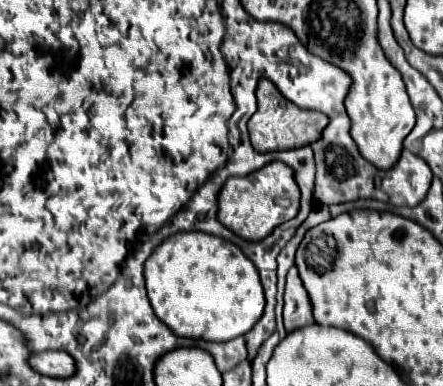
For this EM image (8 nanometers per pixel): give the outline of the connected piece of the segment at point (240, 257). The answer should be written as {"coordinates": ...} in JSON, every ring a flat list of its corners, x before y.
{"coordinates":[[177,232,163,240,145,262,145,284,157,318,185,338,233,340,249,332,265,308,255,264,239,246,205,232]]}

